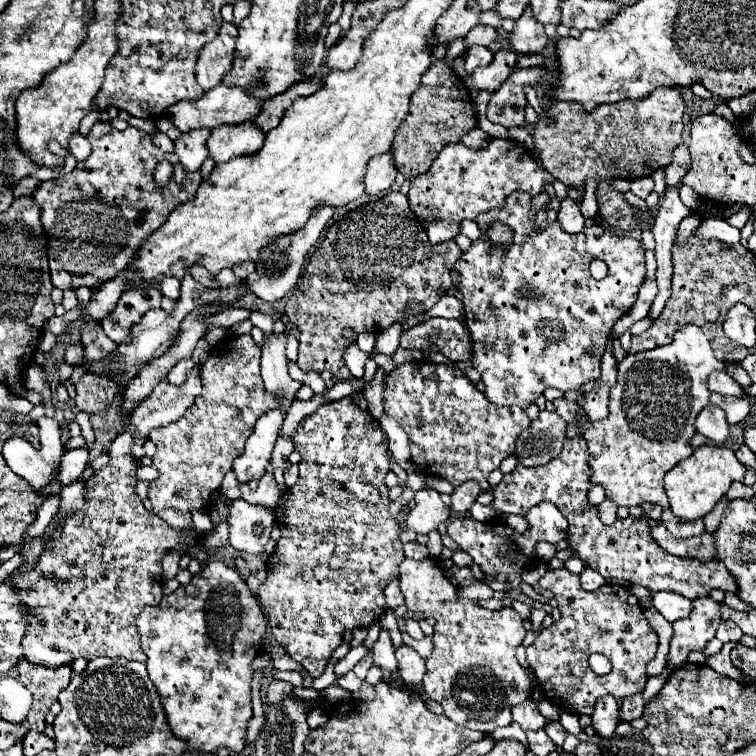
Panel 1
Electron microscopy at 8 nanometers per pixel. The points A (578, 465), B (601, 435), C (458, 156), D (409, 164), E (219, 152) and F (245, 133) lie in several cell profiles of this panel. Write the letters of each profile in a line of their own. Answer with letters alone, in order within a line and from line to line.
A
B
C
D
E F

